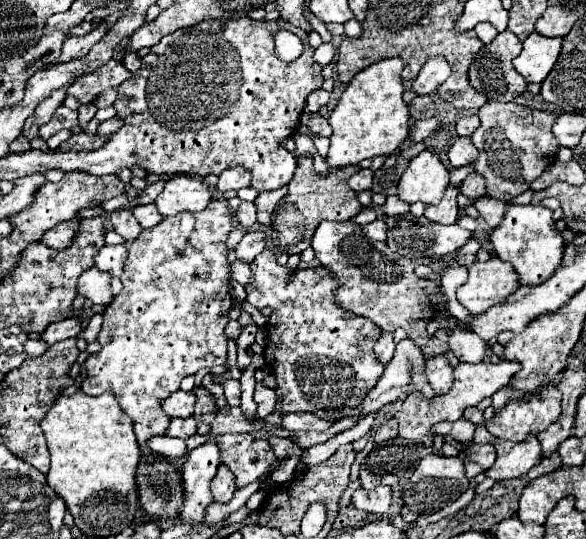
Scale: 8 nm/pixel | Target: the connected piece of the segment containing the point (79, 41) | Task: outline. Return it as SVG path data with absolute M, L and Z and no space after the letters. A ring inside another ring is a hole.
M103 22L97 30L91 30L87 36L79 38L79 36L69 36L63 42L63 52L59 56L59 60L53 60L51 64L63 64L63 60L75 60L79 56L87 56L87 52L93 48L93 44L97 44L107 32L107 24Z

